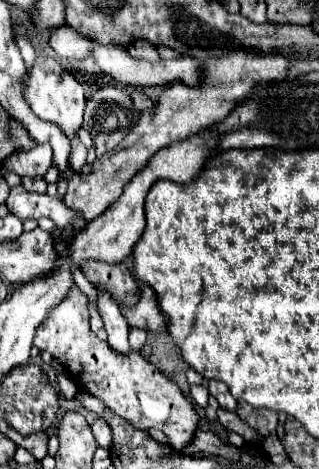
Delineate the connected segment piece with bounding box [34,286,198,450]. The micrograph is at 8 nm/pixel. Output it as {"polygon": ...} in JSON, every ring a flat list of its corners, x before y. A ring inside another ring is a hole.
{"polygon":[[78,286,70,288,64,302,36,330,34,346,40,352,50,352,82,392,102,400,106,408,128,420,138,430,162,430,174,450,182,450,192,440,194,430,198,428,198,414,190,400,140,352,114,352,90,330,88,296]]}

